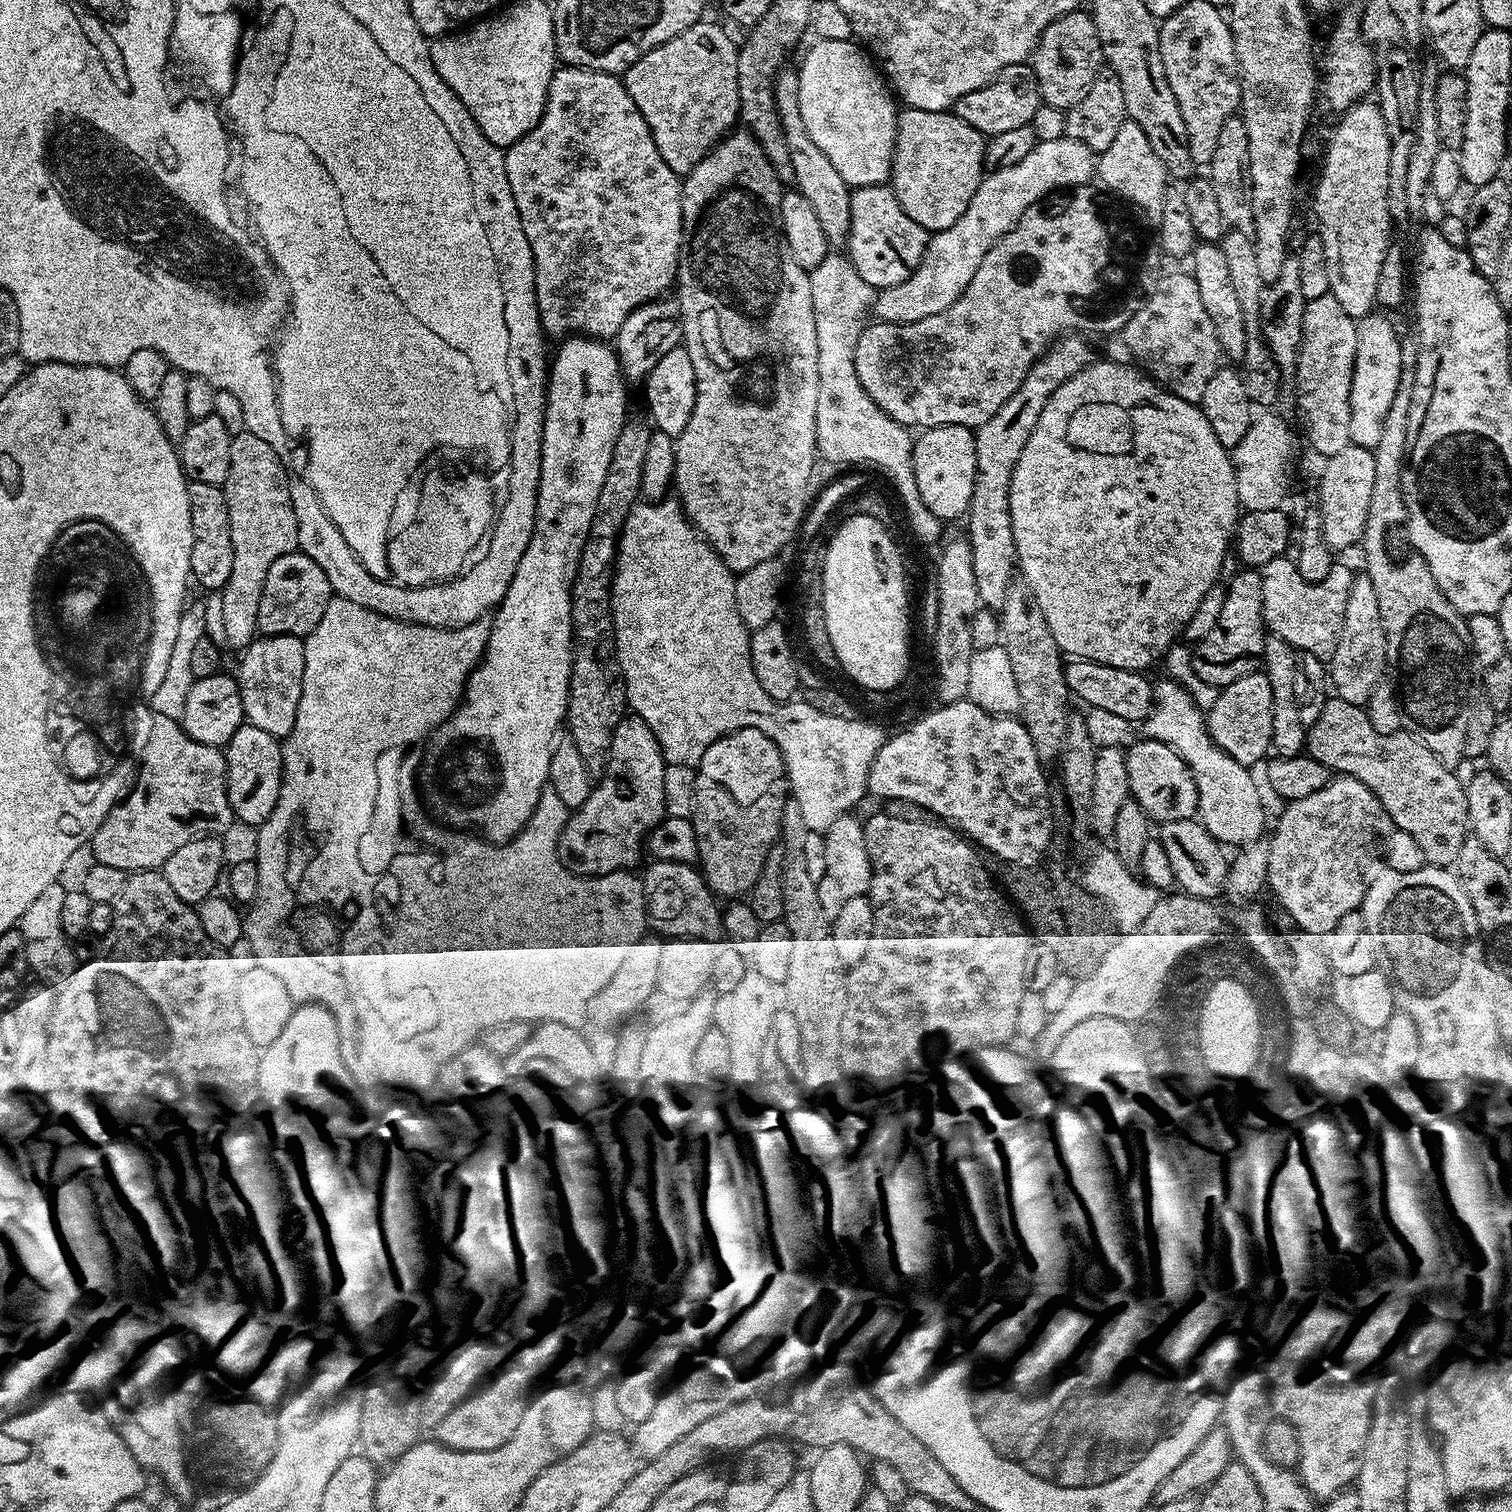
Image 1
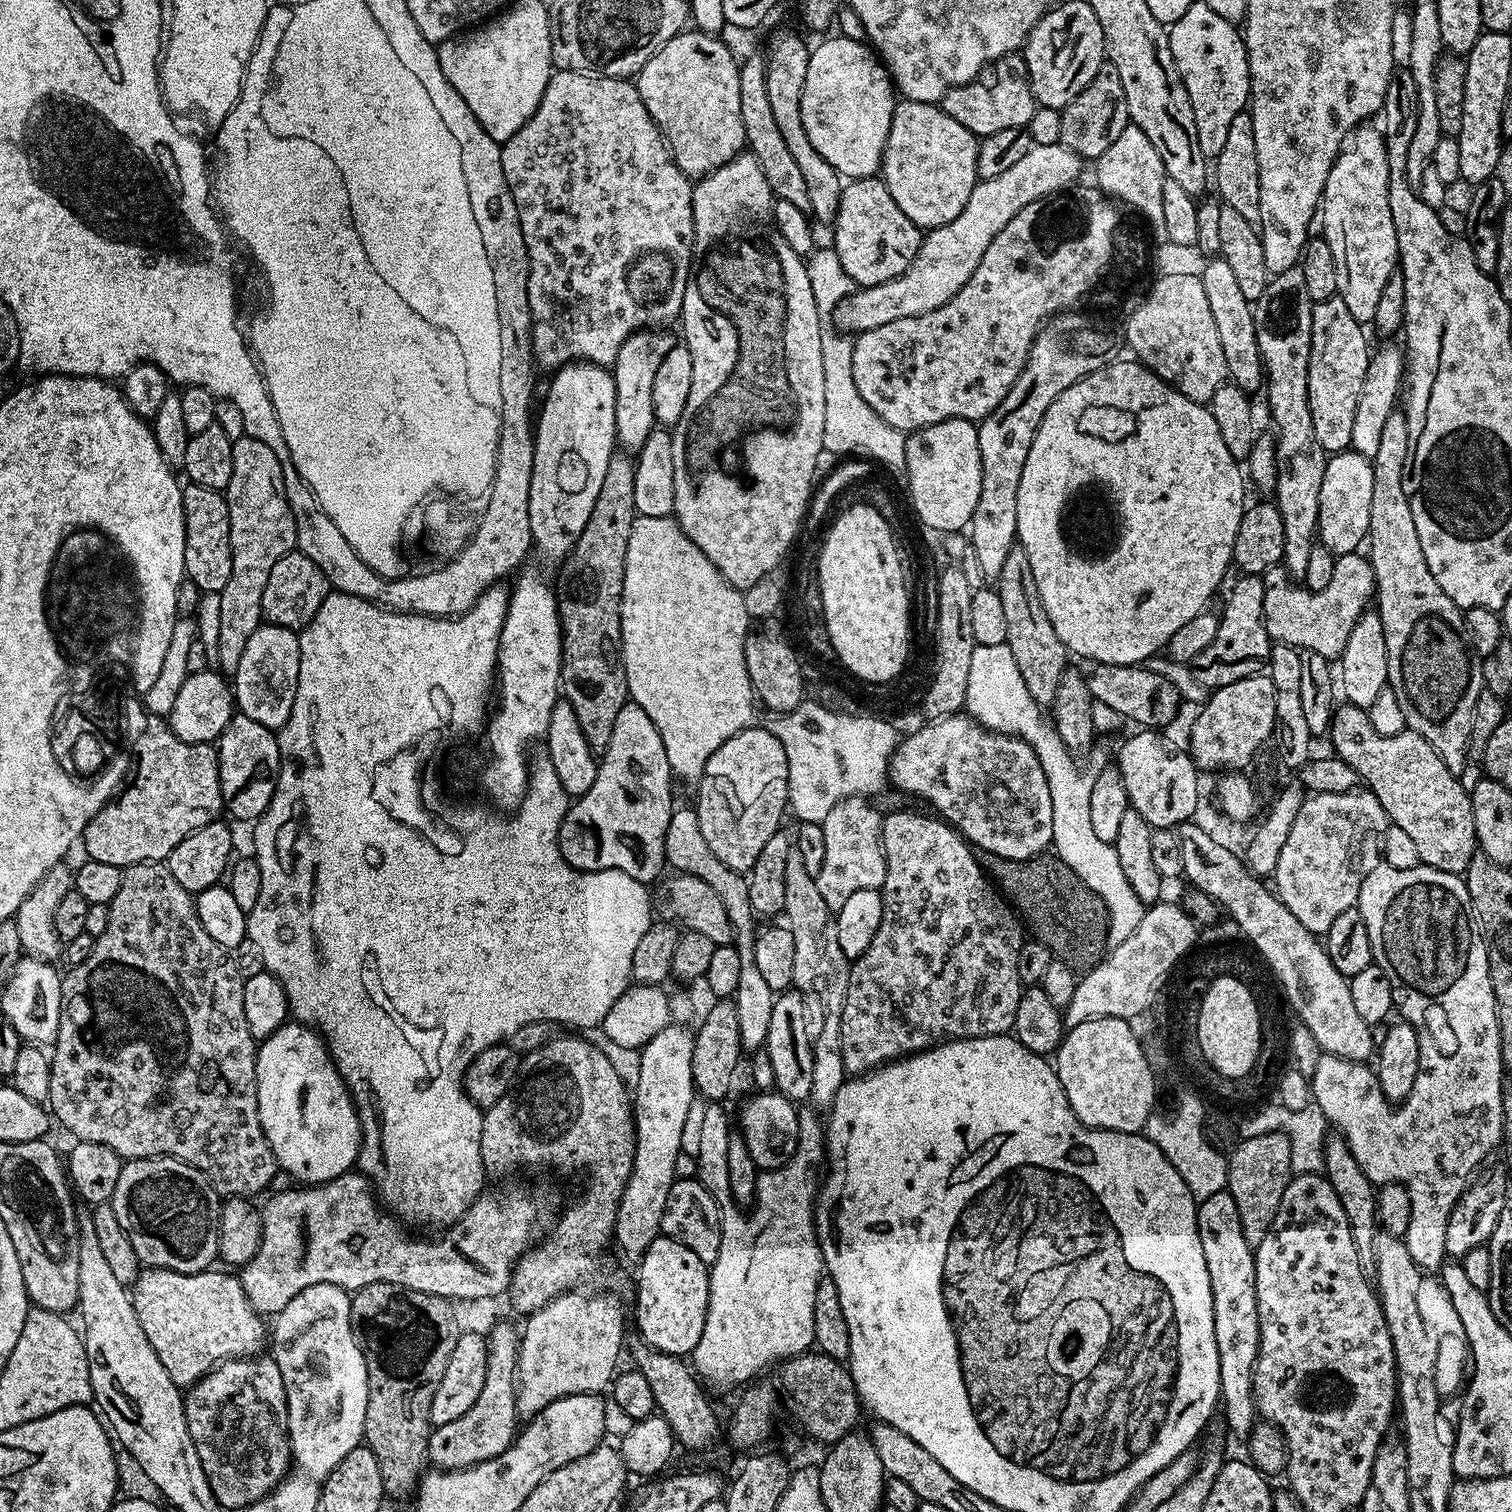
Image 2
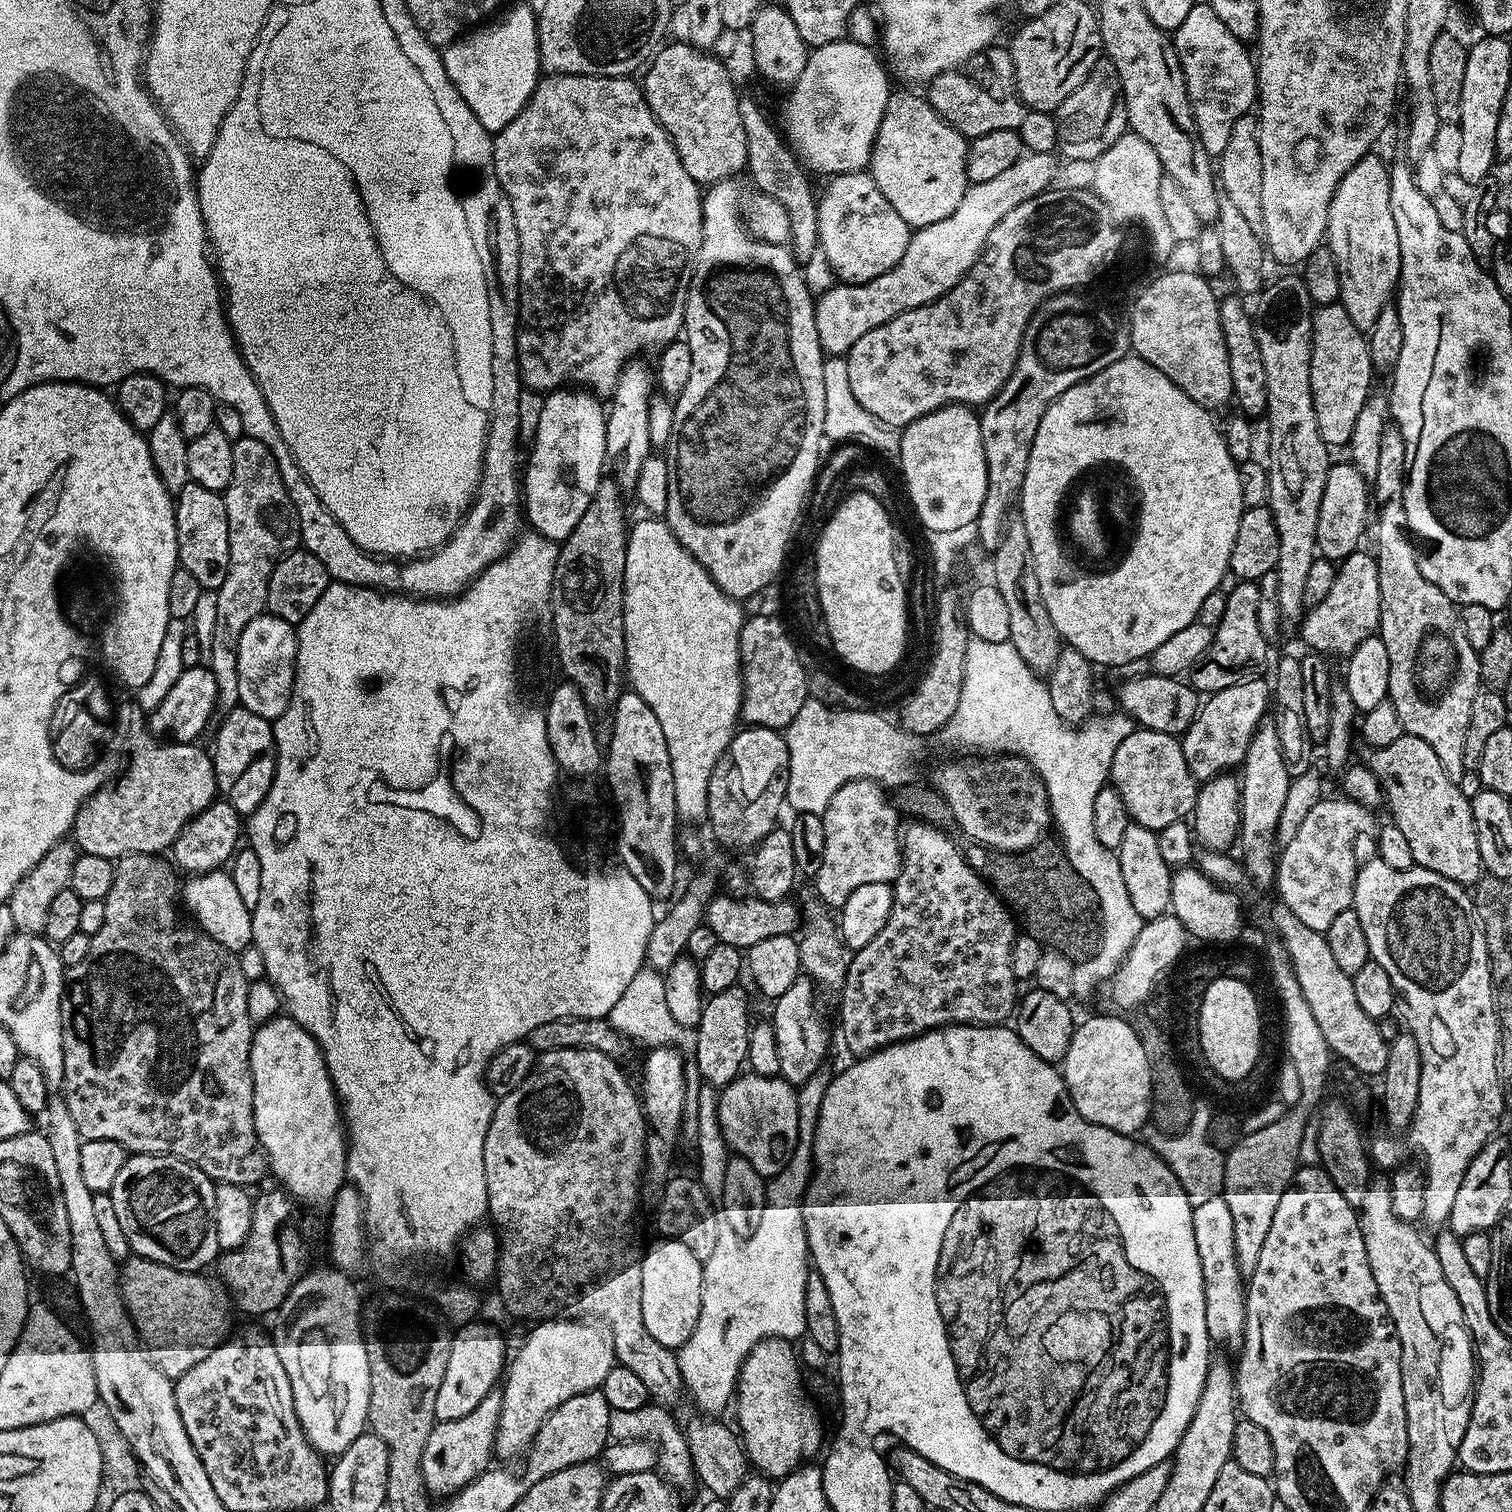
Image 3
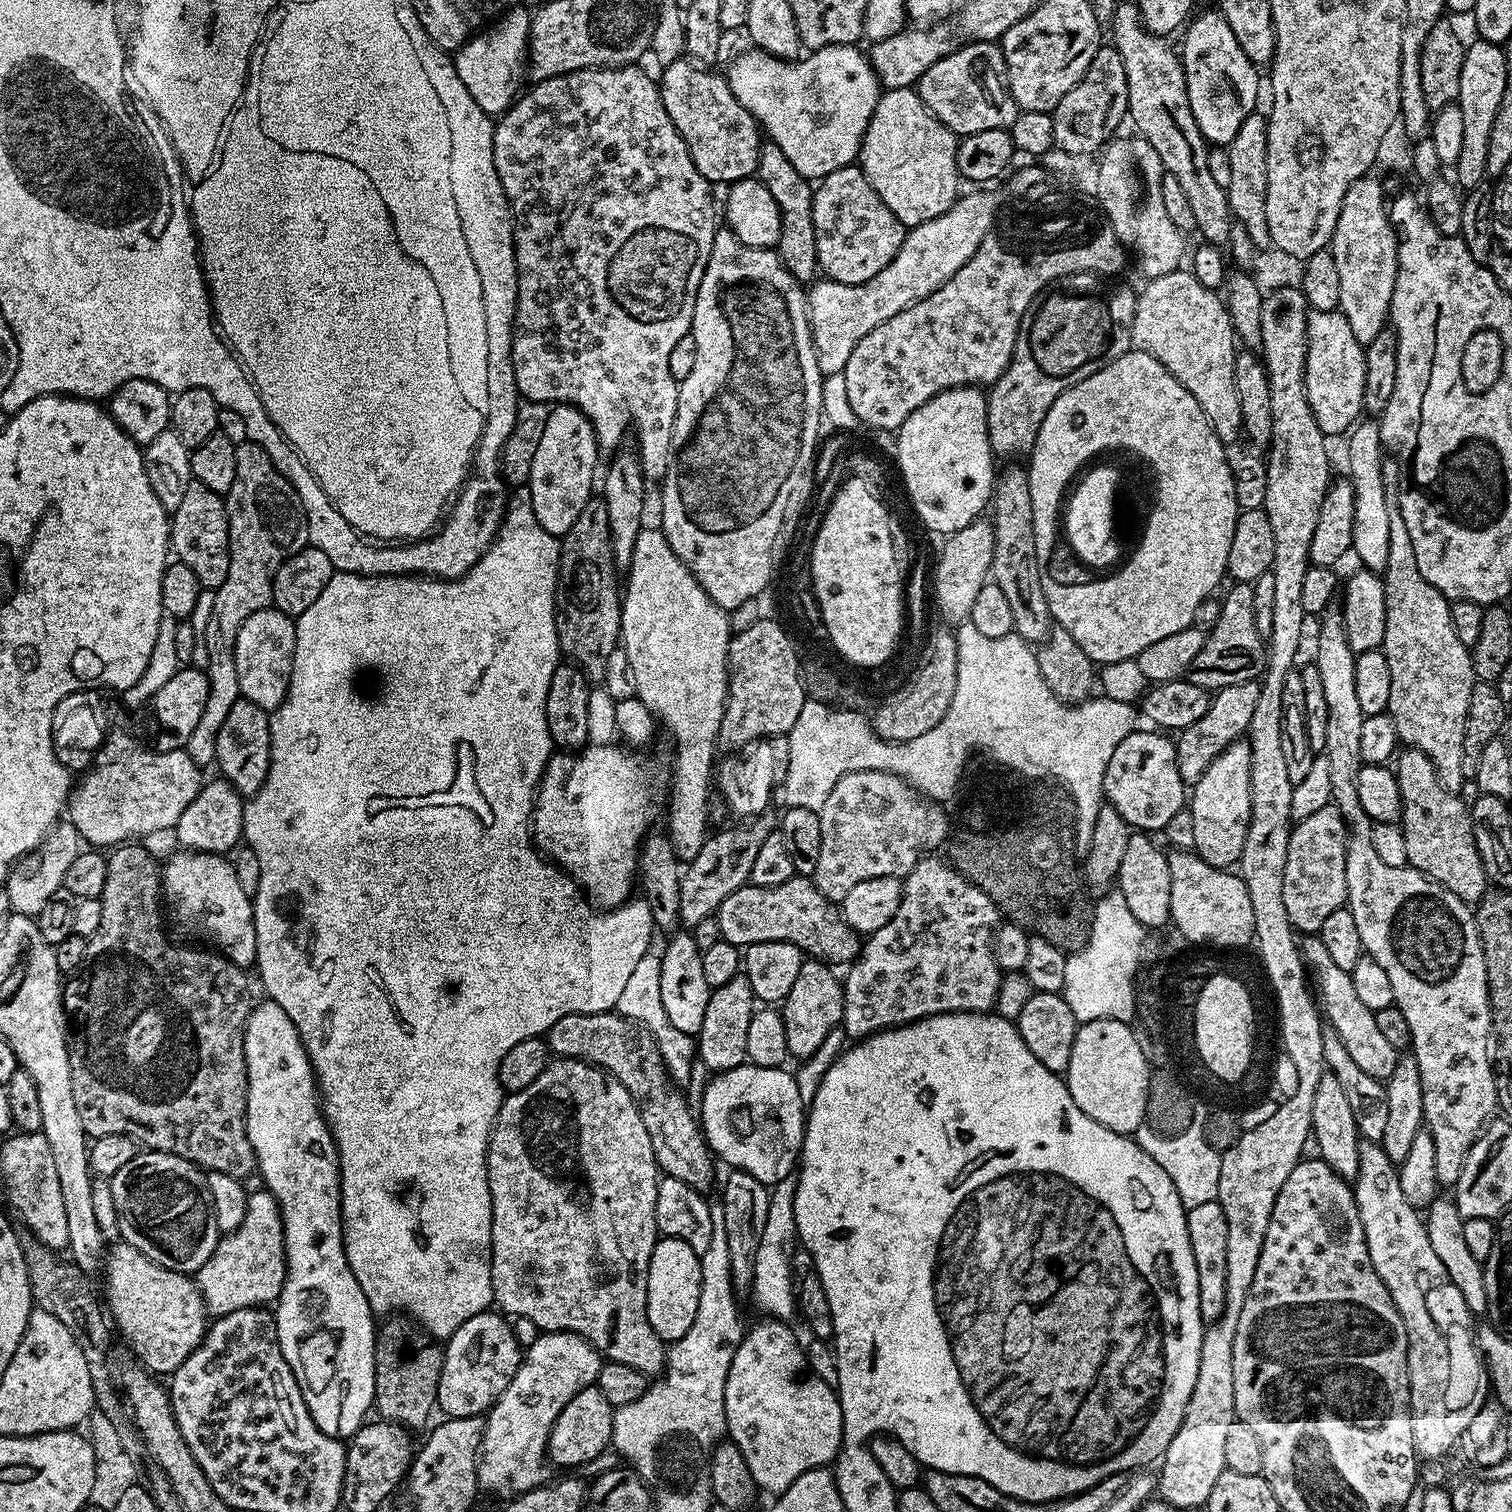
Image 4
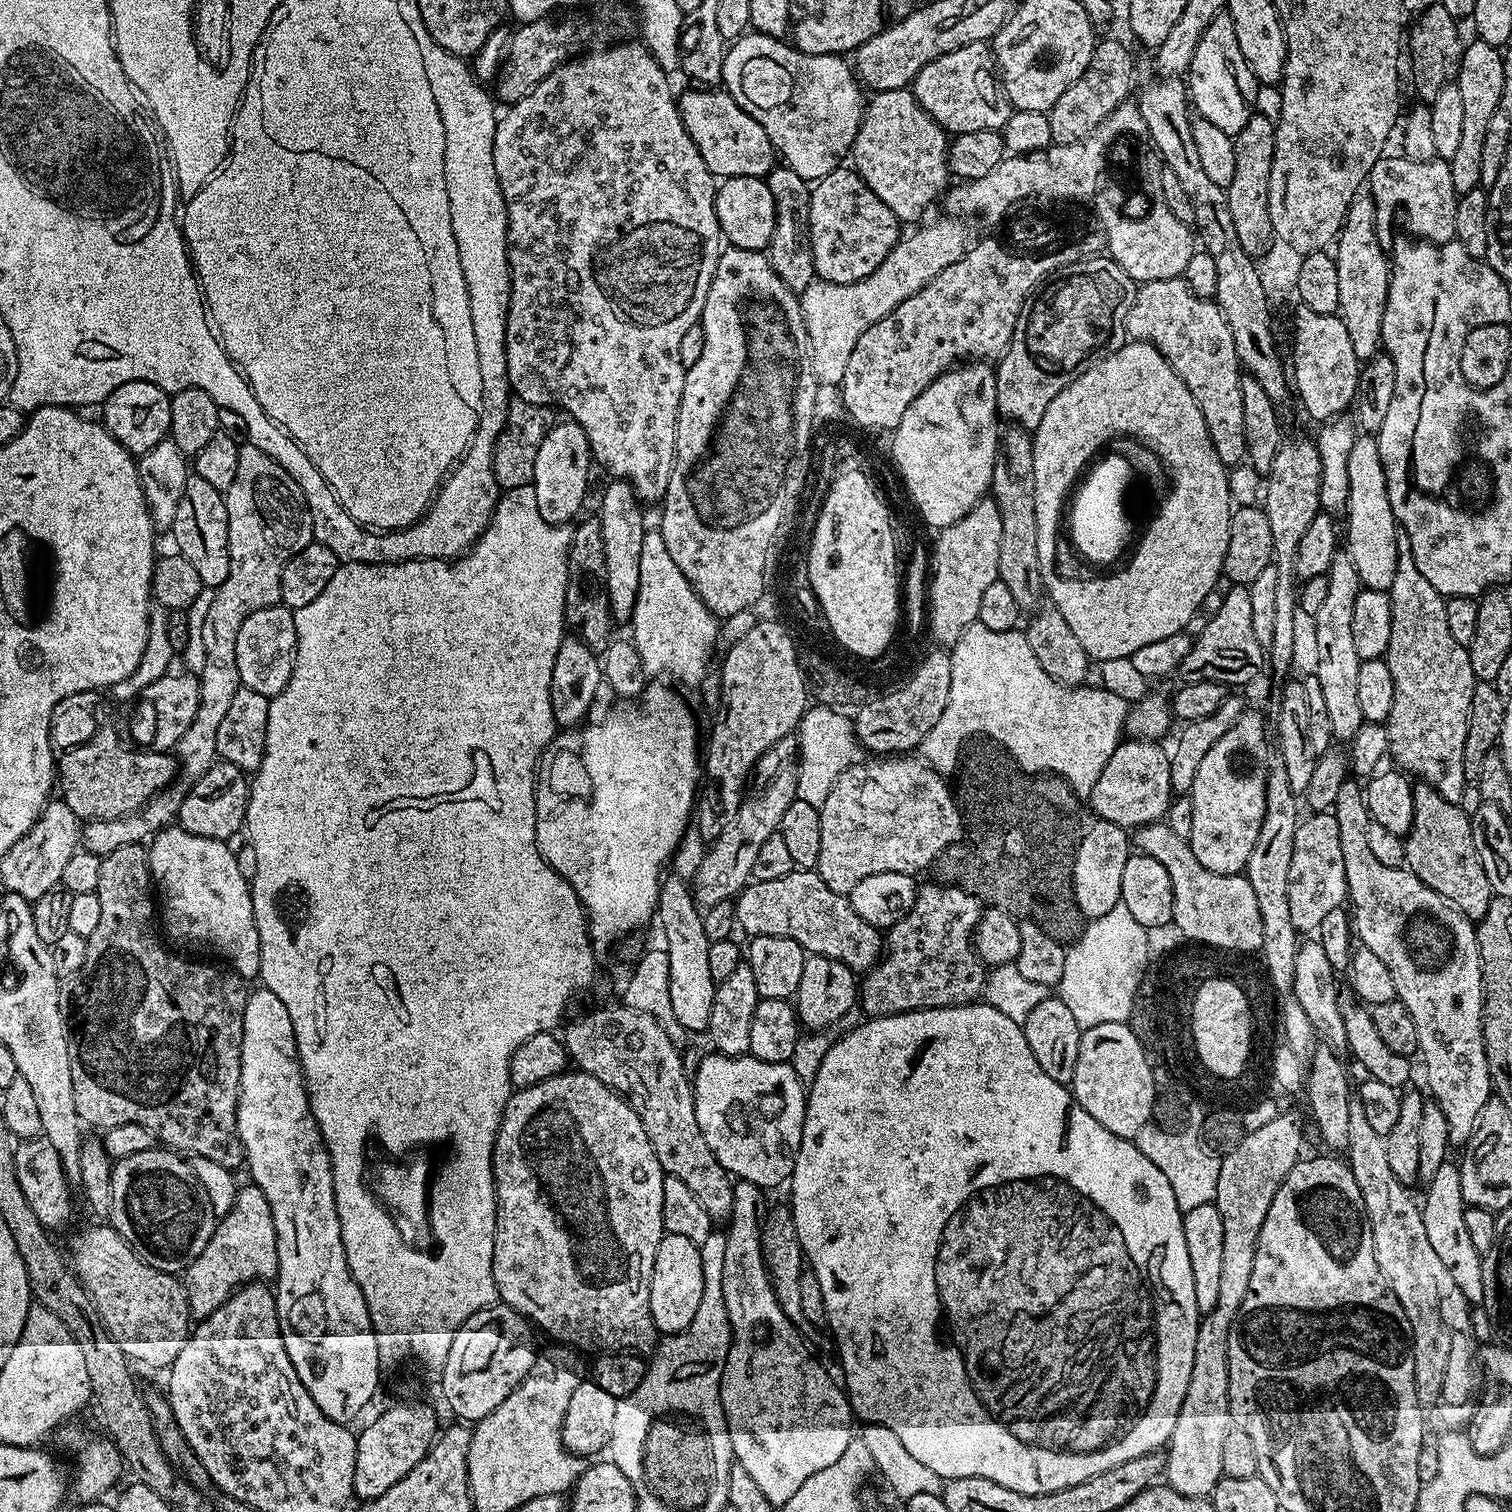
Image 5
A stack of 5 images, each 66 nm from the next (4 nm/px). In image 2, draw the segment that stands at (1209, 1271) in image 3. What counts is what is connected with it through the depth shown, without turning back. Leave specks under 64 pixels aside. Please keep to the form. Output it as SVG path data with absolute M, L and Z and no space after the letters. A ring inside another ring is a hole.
M1227 1190L1199 1201L1196 1225L1202 1254L1206 1254L1206 1270L1210 1270L1210 1290L1214 1298L1214 1338L1218 1342L1222 1416L1224 1412L1224 1420L1232 1427L1234 1435L1246 1438L1258 1423L1256 1399L1252 1393L1252 1372L1260 1349L1254 1248L1246 1242L1246 1234L1242 1234L1238 1206L1234 1206L1234 1198Z

